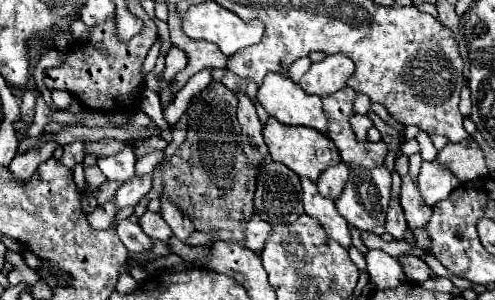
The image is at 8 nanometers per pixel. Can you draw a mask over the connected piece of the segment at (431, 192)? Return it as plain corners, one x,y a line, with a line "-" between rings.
438,160
422,162
420,174
418,174
418,188
428,206
434,206
436,202
448,198
448,194
460,184
460,180

